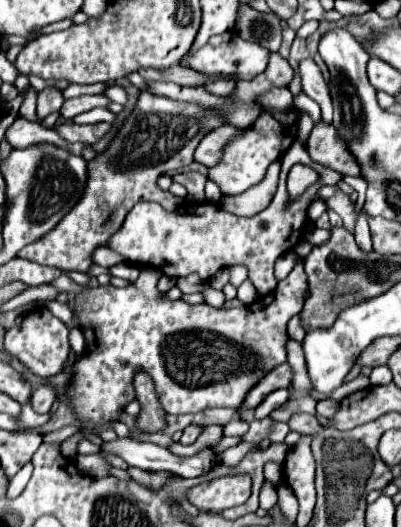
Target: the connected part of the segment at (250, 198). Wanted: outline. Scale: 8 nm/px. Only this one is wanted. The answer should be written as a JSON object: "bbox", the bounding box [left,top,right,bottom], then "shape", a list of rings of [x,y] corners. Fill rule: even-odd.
{"bbox":[219,160,280,216],"shape":[[[276,160],[269,166],[265,178],[257,186],[251,186],[249,190],[245,190],[245,194],[223,196],[219,200],[219,206],[223,210],[231,212],[231,214],[237,214],[237,216],[255,216],[255,214],[259,214],[273,200],[273,194],[275,194],[278,185],[280,167],[280,160]]]}

